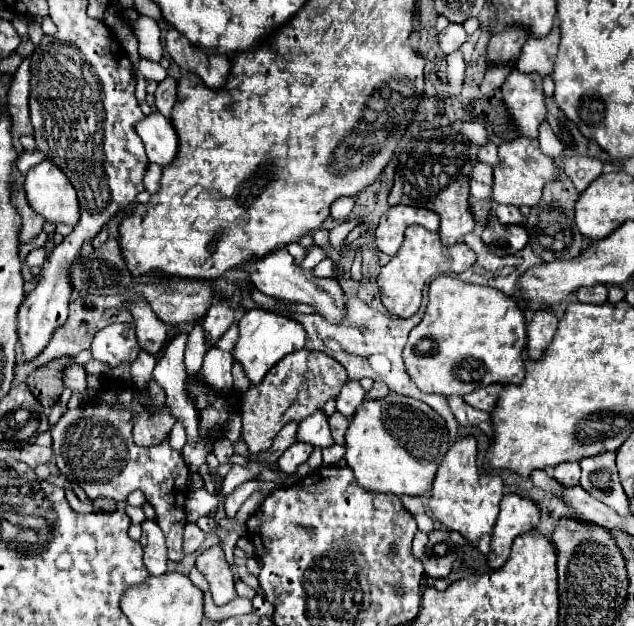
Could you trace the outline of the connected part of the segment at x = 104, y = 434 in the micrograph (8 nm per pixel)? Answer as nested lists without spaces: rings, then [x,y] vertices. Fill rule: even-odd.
[[[110,380],[98,396],[76,410],[66,410],[60,422],[52,428],[56,466],[68,478],[68,482],[80,484],[90,500],[112,498],[116,502],[126,500],[130,492],[142,490],[148,502],[156,510],[156,522],[160,524],[166,544],[168,558],[182,560],[182,528],[186,524],[184,504],[188,496],[188,466],[182,454],[172,450],[168,440],[142,448],[132,442],[132,418],[130,412],[118,406],[116,380]]]

